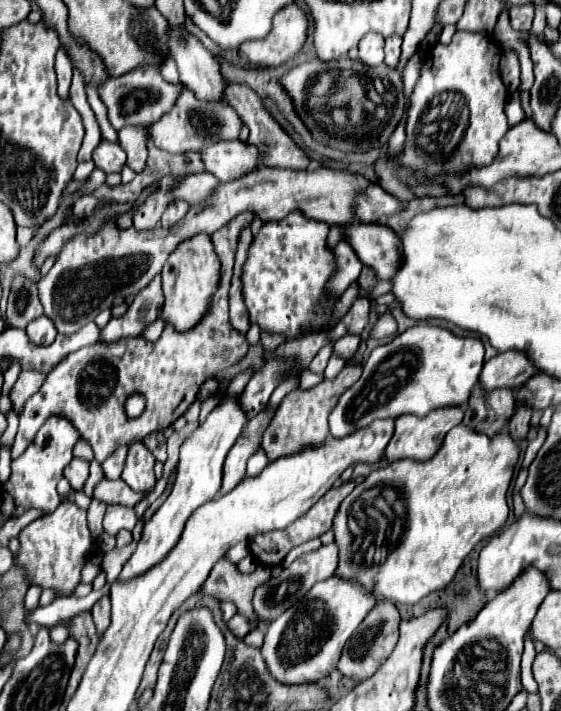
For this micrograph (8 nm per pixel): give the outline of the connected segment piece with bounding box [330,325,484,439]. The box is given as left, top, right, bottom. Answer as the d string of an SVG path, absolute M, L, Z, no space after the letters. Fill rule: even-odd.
M414 325L394 341L378 345L364 363L362 377L340 397L330 413L332 437L346 437L374 419L412 413L424 417L440 407L460 407L470 399L484 365L484 345L478 337L458 337L448 329Z

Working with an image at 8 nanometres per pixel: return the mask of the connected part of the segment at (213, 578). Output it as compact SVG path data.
M222 559L214 565L214 569L210 571L200 591L220 601L232 601L244 617L250 617L250 621L256 621L254 609L250 603L252 593L254 593L254 587L266 583L268 577L270 577L270 567L266 565L258 565L252 575L244 575L238 571L234 563L228 563L226 559Z

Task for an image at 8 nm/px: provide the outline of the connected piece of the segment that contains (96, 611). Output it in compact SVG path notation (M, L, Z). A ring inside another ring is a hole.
M104 595L102 599L98 599L92 607L92 617L96 623L96 631L102 635L110 623L110 595Z

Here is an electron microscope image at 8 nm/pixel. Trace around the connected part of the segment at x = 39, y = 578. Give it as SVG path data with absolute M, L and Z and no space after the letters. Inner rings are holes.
M62 501L54 513L46 513L32 521L30 525L26 525L20 531L18 539L22 543L22 549L14 557L14 561L26 569L30 583L40 585L44 589L54 587L60 591L60 595L70 595L80 581L84 555L92 549L94 543L86 525L86 511L76 507L76 503L72 501ZM28 563L36 571L28 571Z

